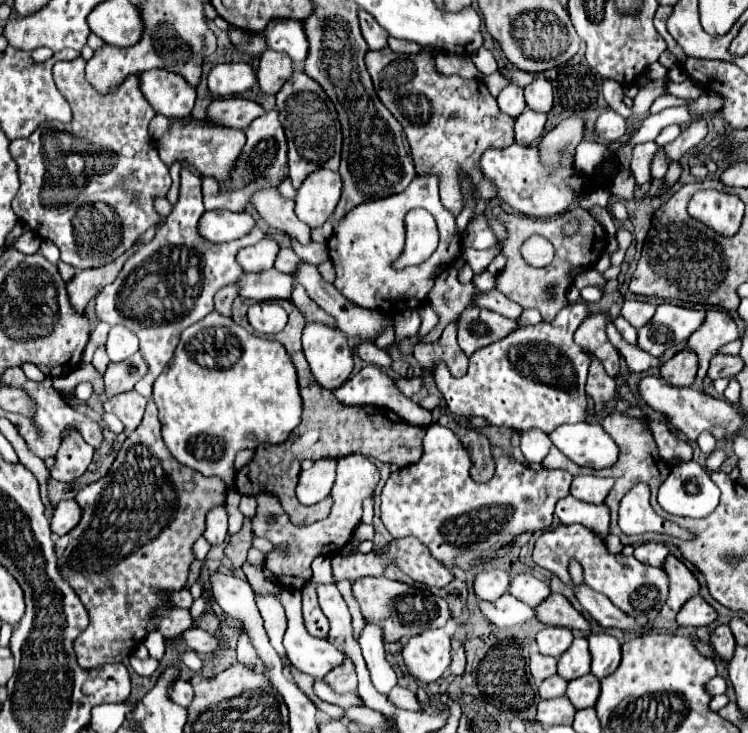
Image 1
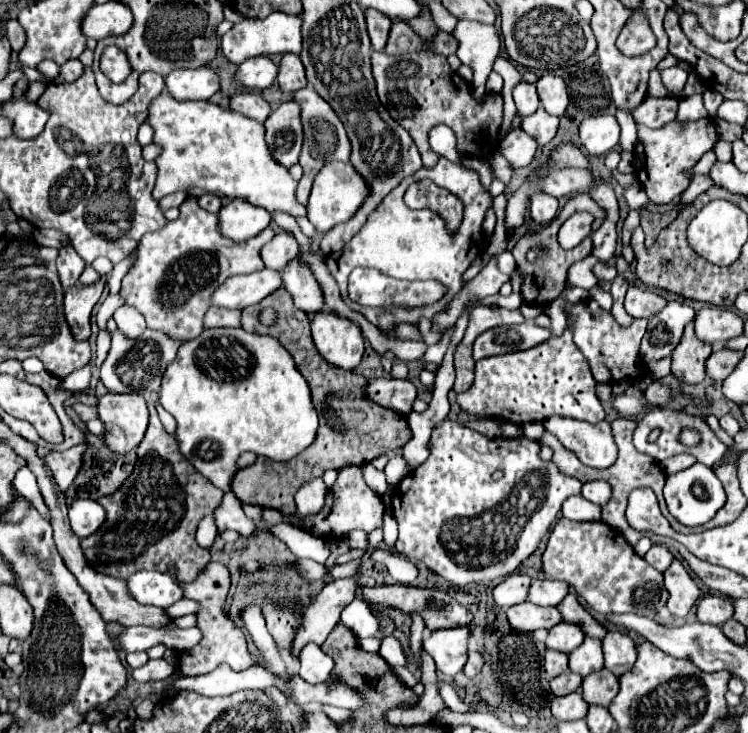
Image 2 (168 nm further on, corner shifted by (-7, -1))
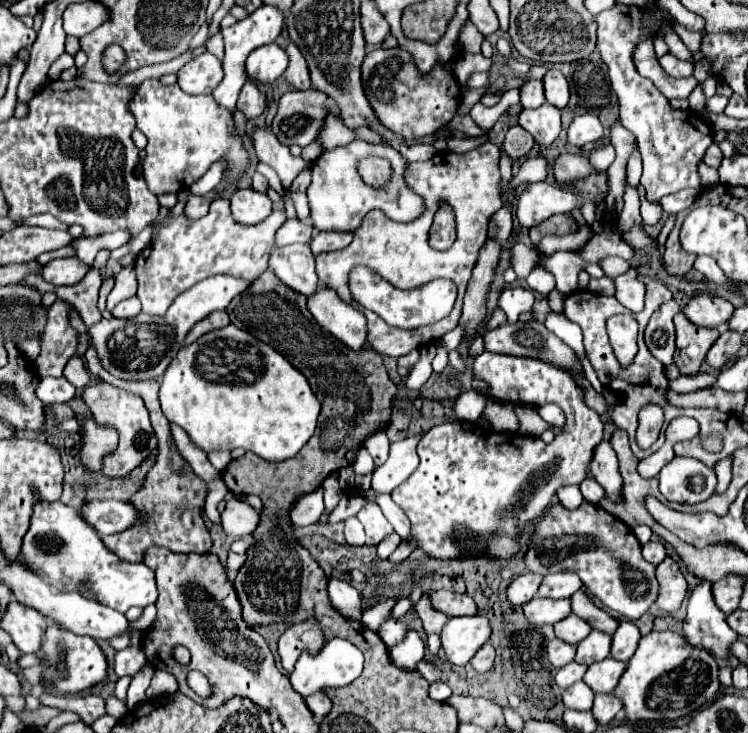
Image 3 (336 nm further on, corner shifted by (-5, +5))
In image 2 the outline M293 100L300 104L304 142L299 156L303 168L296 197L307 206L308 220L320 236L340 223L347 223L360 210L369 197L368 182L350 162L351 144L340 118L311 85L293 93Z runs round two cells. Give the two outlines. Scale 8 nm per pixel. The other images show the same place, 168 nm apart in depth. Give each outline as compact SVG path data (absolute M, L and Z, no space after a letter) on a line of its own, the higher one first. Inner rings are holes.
M311 85L294 92L293 100L300 104L301 123L304 130L304 142L299 156L303 174L298 182L296 197L302 206L307 206L314 178L320 168L329 162L350 162L351 144L340 118Z
M329 162L325 163L314 178L309 201L307 203L307 217L314 225L317 234L320 236L330 231L340 223L347 223L349 219L360 210L365 199L369 197L368 182L352 162Z

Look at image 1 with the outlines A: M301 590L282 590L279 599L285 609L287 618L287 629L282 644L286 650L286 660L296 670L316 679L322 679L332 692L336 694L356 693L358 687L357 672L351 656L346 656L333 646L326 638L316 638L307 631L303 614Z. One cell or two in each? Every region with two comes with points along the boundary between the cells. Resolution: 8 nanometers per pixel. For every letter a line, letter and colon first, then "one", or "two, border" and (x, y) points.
A: two, border (345, 654), (343, 660), (335, 665), (323, 679)

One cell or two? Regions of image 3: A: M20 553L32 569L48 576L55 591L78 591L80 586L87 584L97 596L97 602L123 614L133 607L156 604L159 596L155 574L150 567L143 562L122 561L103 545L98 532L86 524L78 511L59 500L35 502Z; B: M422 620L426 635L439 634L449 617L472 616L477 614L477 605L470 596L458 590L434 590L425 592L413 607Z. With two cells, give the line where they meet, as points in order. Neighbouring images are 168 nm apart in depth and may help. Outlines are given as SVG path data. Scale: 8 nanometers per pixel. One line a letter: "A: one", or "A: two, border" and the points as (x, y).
A: one
B: two, border (427, 593), (426, 597), (430, 606), (448, 617)

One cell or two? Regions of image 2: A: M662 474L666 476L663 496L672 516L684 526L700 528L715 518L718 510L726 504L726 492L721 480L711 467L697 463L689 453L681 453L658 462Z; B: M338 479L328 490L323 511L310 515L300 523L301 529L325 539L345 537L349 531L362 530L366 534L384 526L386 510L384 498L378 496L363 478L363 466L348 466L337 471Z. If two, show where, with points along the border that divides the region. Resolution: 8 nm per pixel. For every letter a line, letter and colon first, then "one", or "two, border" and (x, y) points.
A: two, border (696, 463), (694, 462), (690, 466), (666, 476)
B: one

